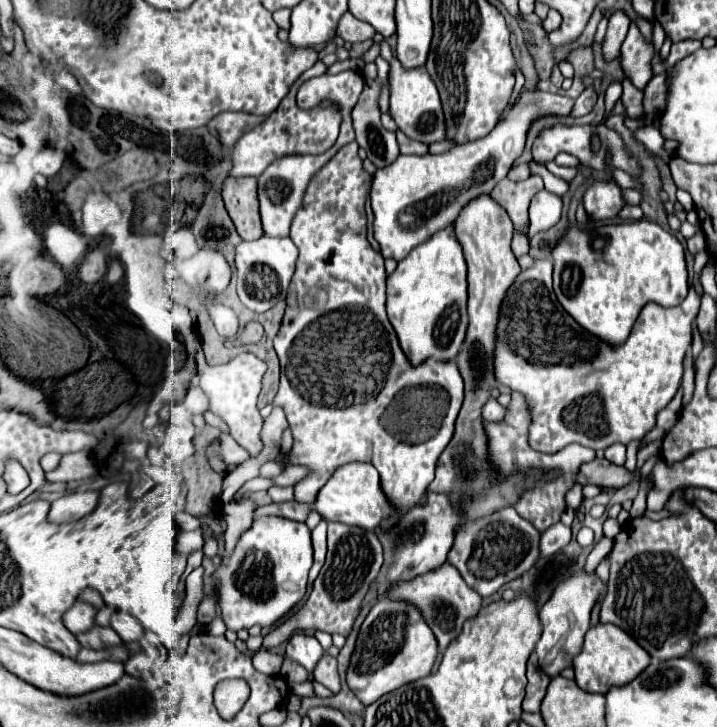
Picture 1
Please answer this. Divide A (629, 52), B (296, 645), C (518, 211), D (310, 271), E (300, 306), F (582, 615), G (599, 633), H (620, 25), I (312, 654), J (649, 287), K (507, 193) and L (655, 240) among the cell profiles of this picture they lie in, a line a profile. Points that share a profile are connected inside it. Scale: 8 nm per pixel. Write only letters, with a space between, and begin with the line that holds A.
A
B I
C K
D E
F
G
H
J L

